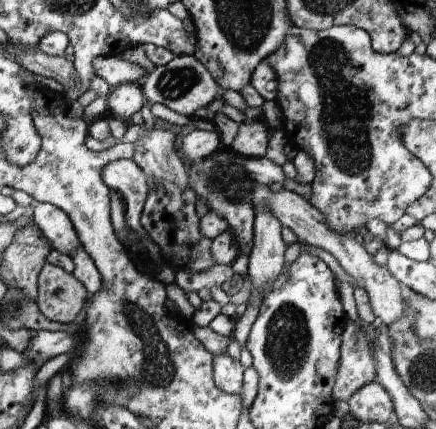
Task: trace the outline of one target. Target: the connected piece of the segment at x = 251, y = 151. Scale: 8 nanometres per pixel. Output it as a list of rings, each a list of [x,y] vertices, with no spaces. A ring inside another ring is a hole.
[[[260,119],[254,123],[239,125],[238,135],[231,145],[232,152],[239,157],[264,158],[268,151],[269,127]]]

